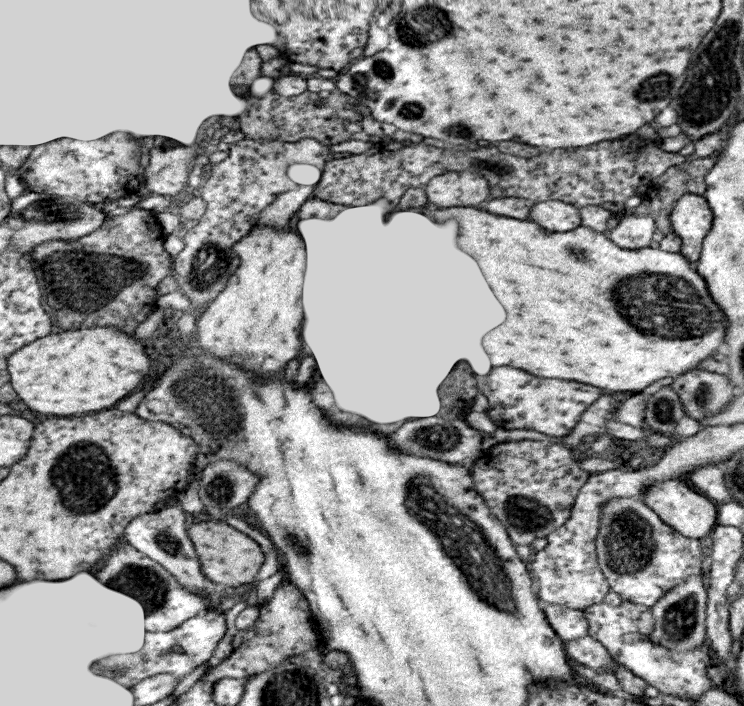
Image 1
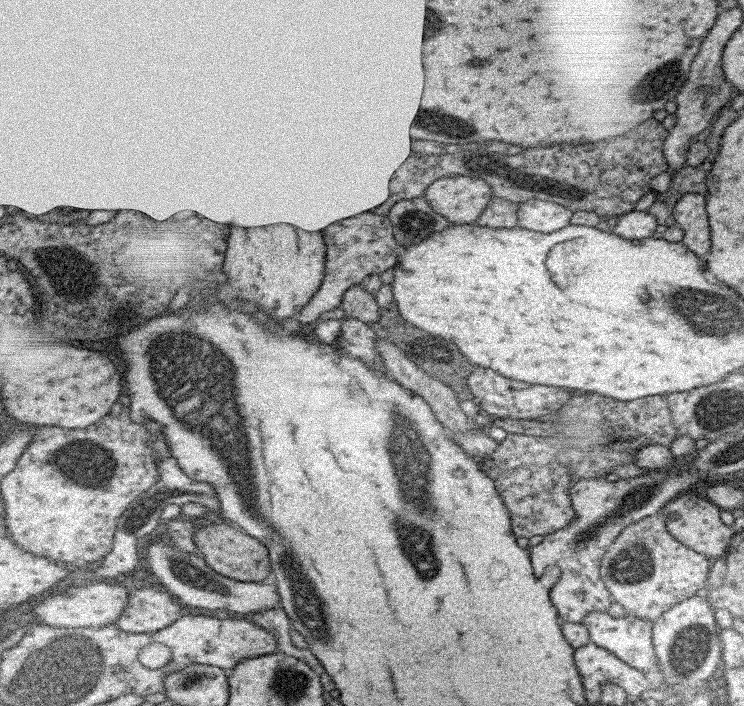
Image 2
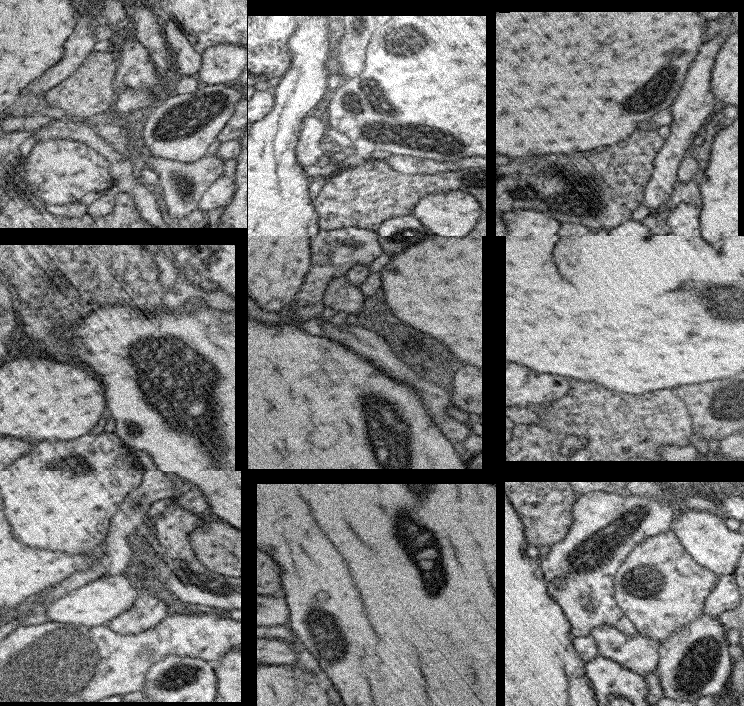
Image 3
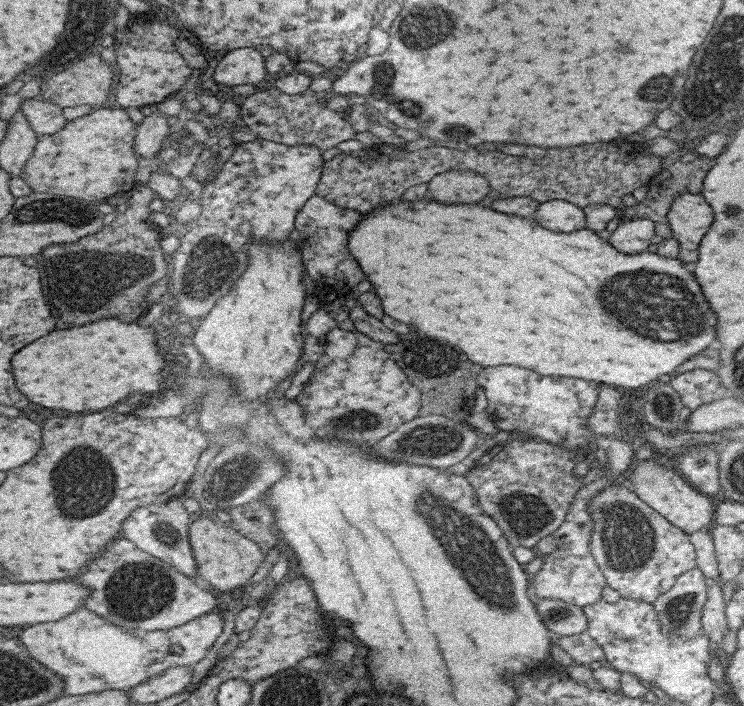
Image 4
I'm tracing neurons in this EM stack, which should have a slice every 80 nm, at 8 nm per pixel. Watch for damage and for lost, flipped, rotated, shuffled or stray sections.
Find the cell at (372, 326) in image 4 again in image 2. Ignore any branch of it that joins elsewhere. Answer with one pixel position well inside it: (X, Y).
(356, 303)

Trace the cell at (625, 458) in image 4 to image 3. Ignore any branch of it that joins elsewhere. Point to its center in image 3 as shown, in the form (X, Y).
(658, 587)

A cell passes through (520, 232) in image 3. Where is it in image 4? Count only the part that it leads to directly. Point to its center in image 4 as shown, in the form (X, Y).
(559, 216)

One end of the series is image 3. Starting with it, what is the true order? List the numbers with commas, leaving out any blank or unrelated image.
3, 2, 1, 4

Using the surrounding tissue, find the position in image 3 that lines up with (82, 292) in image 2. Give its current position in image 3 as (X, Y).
(69, 302)

